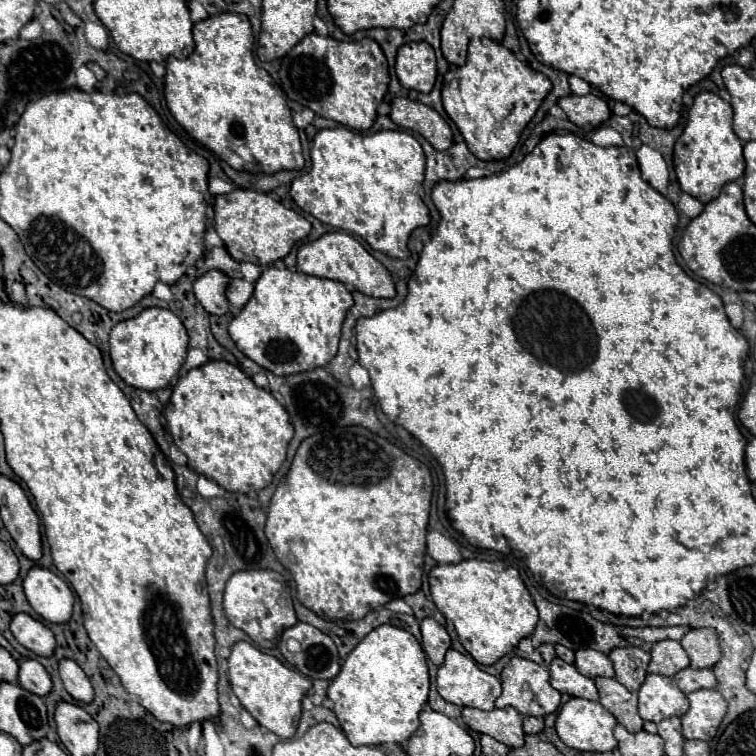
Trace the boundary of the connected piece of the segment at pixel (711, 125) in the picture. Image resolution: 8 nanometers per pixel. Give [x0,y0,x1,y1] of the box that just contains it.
[673,92,745,204]

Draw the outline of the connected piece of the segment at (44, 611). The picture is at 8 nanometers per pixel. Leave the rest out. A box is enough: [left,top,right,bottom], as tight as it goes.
[23,566,73,622]

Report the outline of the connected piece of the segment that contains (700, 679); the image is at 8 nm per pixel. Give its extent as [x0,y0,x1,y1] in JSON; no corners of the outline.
[673,668,717,694]

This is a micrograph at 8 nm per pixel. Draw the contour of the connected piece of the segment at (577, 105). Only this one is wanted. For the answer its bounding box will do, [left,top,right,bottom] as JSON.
[557,94,611,132]

